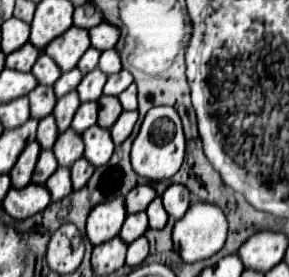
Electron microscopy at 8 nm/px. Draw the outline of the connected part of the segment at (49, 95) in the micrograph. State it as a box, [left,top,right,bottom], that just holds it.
[28,85,56,119]

